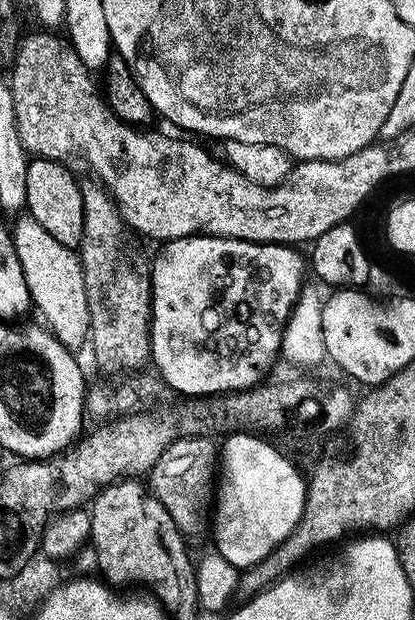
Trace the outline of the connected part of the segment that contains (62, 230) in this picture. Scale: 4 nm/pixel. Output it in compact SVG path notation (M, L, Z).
M32 158L28 165L28 173L25 182L25 211L30 219L37 221L45 233L50 233L61 245L75 249L82 241L82 229L85 225L85 213L83 212L83 198L81 197L80 180L75 180L75 175L70 171L70 166L64 165L58 159Z

